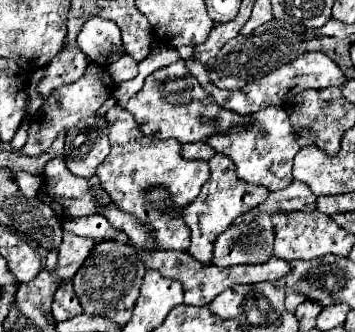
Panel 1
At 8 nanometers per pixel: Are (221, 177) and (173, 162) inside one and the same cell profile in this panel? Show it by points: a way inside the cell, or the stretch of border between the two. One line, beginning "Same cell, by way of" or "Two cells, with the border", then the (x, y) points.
Two cells, with the border (187, 224), (182, 218), (182, 212), (188, 204), (191, 204), (200, 195), (204, 184), (208, 183), (211, 176), (208, 161)

